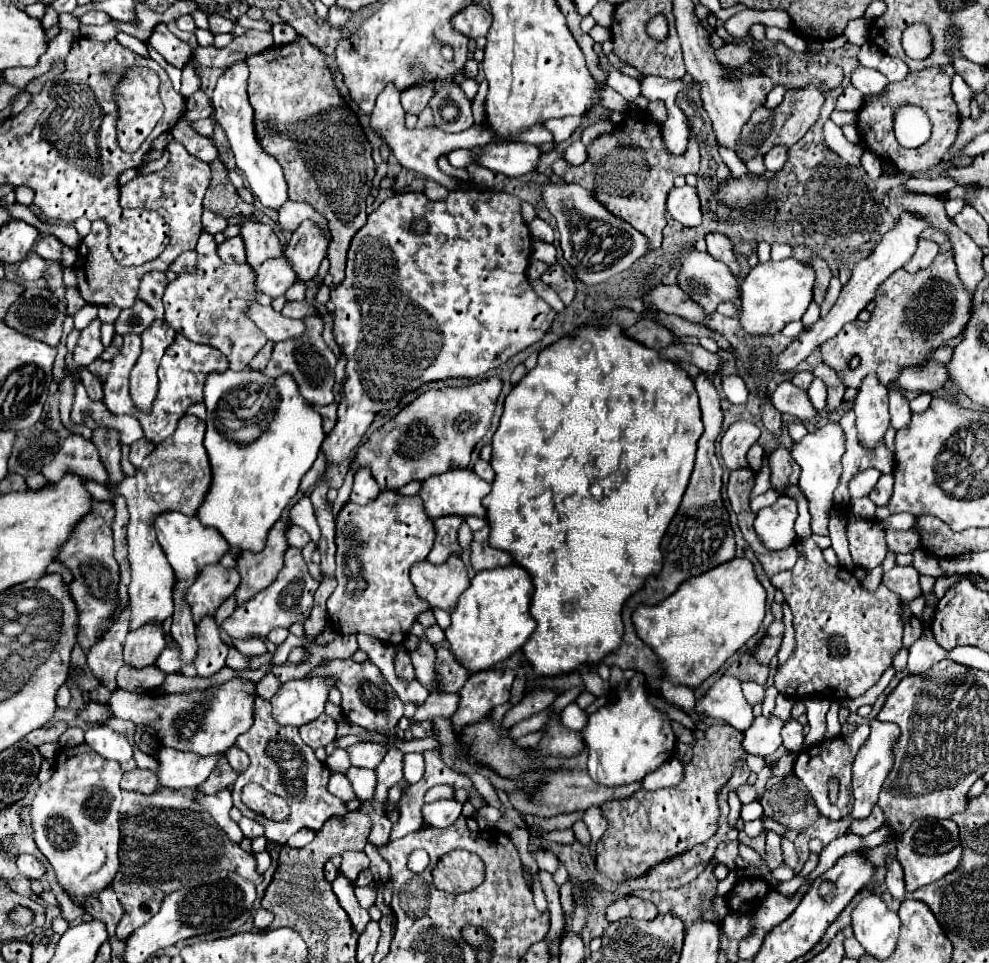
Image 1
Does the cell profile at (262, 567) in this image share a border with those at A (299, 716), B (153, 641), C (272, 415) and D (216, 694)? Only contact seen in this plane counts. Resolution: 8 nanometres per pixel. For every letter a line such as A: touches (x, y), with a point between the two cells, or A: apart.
A: apart
B: apart
C: touches (266, 540)
D: apart

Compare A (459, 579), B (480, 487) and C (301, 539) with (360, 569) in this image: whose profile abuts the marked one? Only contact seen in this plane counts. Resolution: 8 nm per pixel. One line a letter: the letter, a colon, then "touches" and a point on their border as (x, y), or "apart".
A: touches (414, 586)
B: touches (423, 507)
C: apart

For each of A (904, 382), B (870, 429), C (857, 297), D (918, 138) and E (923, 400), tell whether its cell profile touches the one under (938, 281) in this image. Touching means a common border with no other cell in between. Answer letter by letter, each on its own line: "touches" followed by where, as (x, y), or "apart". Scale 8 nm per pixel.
A: touches (905, 367)
B: touches (877, 378)
C: touches (885, 280)
D: apart
E: apart

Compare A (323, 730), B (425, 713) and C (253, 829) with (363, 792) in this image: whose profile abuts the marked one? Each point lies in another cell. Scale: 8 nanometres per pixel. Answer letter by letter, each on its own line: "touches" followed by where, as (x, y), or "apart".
A: apart
B: apart
C: apart

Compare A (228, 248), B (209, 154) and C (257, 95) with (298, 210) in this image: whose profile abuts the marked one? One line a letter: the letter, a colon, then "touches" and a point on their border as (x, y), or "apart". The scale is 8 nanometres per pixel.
A: apart
B: apart
C: touches (313, 208)

